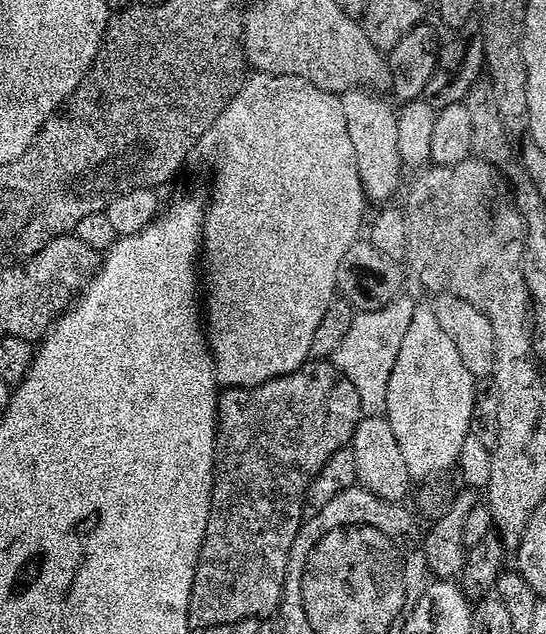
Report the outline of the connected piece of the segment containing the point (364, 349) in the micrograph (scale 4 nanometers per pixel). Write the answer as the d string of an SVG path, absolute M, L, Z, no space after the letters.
M408 297L395 300L378 311L367 311L356 316L351 333L335 356L335 366L355 385L361 398L361 410L365 413L385 413L389 409L391 373L395 373L395 361L399 361L399 349L403 349L407 331L411 328L418 304Z

